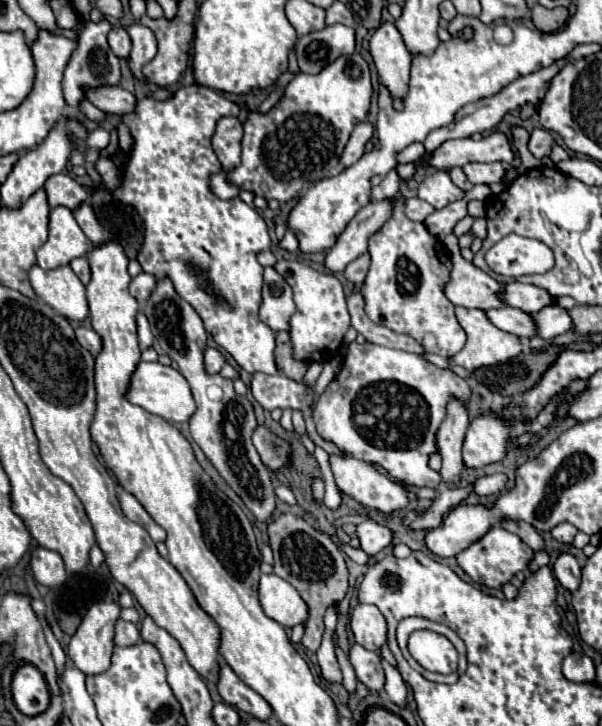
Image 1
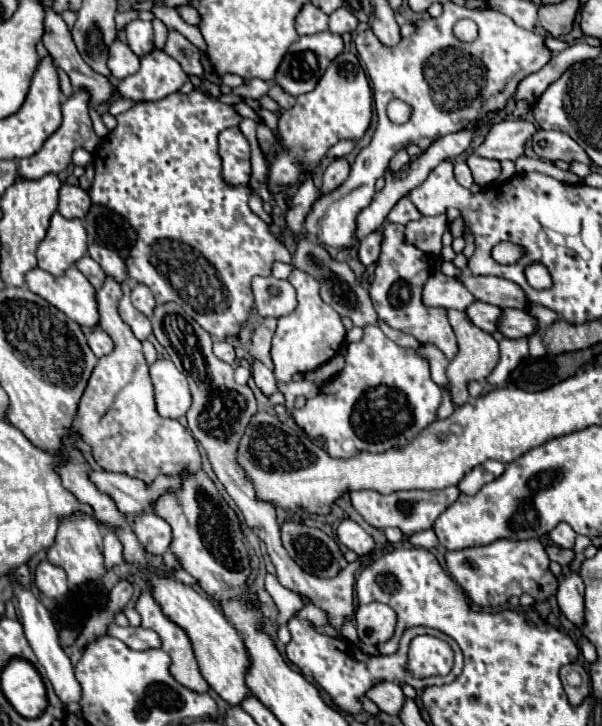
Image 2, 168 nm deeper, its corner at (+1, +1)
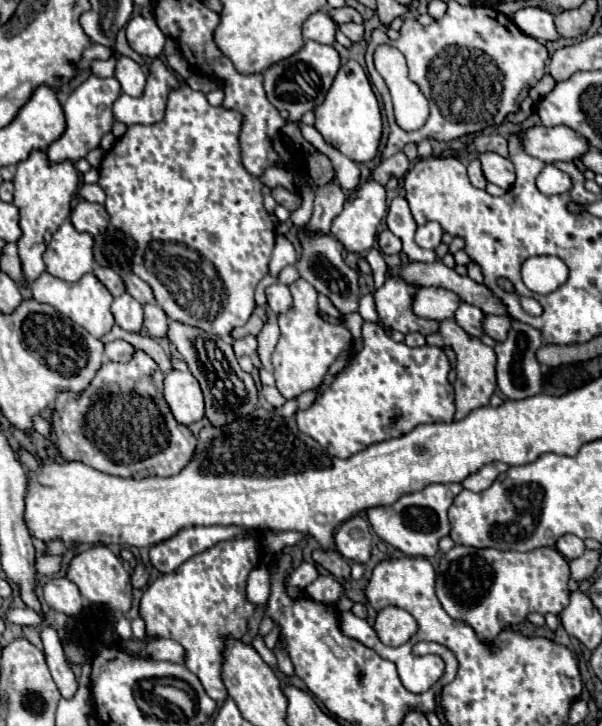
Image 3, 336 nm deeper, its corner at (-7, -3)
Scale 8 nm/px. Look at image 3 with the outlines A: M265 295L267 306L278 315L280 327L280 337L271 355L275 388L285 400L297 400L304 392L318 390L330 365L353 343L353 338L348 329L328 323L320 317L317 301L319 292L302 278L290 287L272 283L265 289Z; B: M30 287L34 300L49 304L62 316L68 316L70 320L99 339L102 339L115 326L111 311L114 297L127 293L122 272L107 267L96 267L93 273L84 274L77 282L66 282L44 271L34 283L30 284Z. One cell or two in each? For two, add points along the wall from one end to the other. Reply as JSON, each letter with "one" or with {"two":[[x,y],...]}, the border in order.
{"A":{"two":[[289,287],[292,298],[291,306],[278,315]]},"B":{"two":[[93,272],[95,277],[113,297]]}}

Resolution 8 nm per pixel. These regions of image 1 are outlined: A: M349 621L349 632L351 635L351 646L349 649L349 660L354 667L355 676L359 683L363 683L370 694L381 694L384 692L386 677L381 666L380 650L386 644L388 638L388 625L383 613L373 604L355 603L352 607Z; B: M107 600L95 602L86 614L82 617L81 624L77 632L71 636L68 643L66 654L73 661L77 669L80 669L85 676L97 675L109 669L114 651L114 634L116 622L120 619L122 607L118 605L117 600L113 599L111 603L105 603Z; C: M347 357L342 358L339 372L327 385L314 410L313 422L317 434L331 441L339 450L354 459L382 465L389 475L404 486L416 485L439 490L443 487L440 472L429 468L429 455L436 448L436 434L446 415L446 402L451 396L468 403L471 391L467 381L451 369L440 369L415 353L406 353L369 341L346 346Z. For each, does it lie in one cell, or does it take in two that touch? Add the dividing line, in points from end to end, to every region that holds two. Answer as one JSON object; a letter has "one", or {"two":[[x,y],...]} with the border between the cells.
{"A":{"two":[[352,640],[368,650],[374,650],[378,653]]},"B":"one","C":"one"}

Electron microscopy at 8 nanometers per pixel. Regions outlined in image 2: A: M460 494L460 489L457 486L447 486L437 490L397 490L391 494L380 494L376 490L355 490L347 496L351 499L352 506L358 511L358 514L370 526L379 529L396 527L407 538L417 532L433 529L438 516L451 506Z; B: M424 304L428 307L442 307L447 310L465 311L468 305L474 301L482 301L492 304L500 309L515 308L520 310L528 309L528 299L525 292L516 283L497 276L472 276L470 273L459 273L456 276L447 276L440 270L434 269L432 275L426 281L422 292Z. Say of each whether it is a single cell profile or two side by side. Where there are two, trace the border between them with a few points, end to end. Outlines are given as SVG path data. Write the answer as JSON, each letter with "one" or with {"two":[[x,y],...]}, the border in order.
{"A":"one","B":{"two":[[459,275],[460,282],[475,300]]}}

